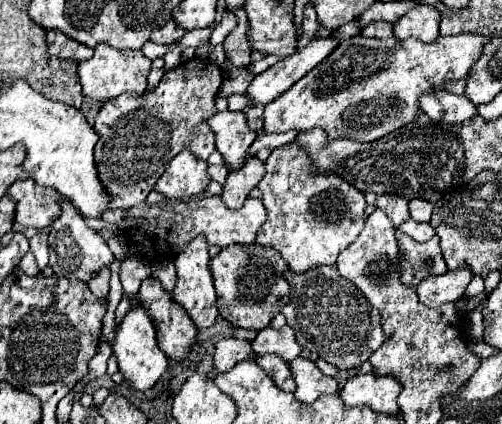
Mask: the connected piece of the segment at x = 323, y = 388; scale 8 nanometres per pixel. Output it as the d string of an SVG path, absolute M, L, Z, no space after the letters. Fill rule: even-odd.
M296 358L290 362L290 370L292 370L292 378L296 382L296 400L300 402L314 402L318 396L322 394L330 394L330 392L338 392L338 384L334 378L324 376L320 372L320 368L306 358Z

